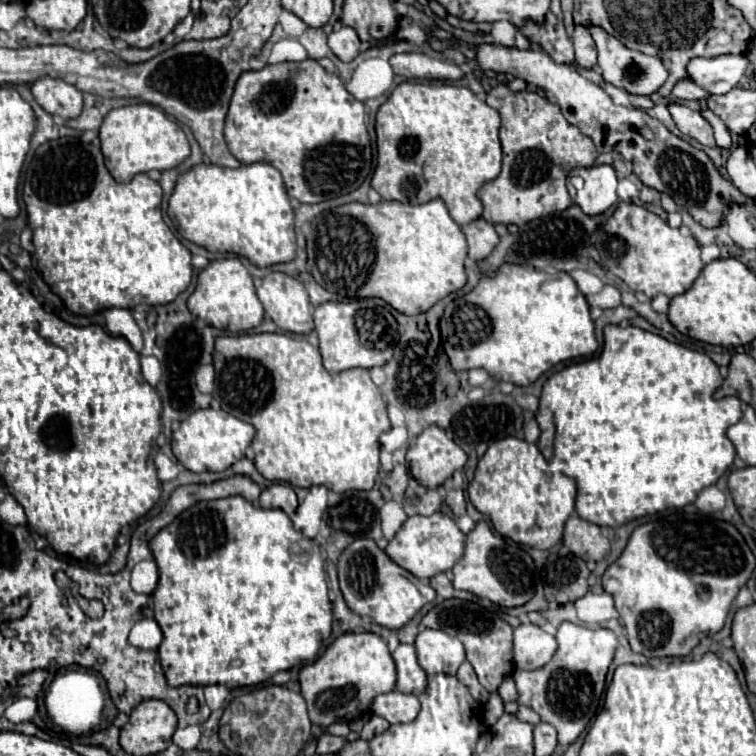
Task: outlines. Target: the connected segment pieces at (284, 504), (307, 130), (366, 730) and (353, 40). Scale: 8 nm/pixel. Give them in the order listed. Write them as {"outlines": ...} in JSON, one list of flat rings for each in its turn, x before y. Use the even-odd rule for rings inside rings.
{"outlines":[[[272,484,260,494,262,508,280,508,286,514,292,514,298,506,296,494,290,484]],[[316,60,268,64,262,70,244,72,234,88,224,138,232,156,242,164,268,162,280,170,290,198,302,204,318,204,356,190,372,170,372,150,366,132,364,104,356,100,344,82,326,72]],[[372,716,372,718,364,724,360,736,362,736,364,740,372,740,376,734,382,734,384,730,388,730,388,726,390,726,390,724,388,724,384,718,380,718,380,716]],[[342,26,340,30,334,30,328,36,328,46,332,48,332,52,342,60,342,62,350,62,358,56,358,48,360,48,360,40,358,34,350,28,350,26]]]}

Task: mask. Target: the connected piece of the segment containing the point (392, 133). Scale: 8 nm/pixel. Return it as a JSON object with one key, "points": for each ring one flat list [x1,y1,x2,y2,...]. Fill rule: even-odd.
{"points":[[402,82,376,114,378,164,372,188,384,200,408,204,442,198,454,222,464,226,482,214,482,202,476,198,480,186,500,174,498,128,500,114,466,86]]}

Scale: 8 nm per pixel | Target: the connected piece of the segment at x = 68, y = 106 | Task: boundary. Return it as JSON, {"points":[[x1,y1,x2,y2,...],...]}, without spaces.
{"points":[[44,76,32,84,32,94,36,102,48,112,48,114,58,114,64,120,76,118,82,112,82,92,60,80,60,78,50,78]]}

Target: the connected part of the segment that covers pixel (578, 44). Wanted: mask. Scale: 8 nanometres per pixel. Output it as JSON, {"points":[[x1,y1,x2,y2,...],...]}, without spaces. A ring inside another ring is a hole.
{"points":[[576,26,574,32,574,50,576,50,576,64,590,70,596,66,596,48,590,32,584,26]]}

